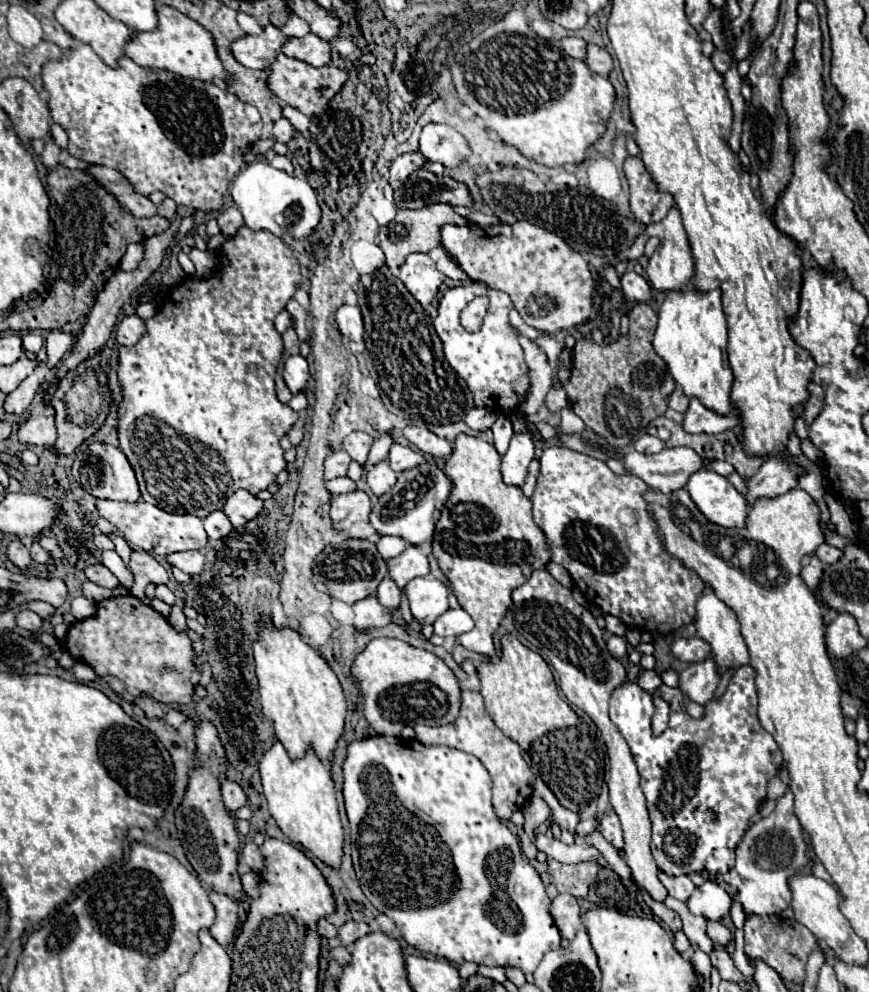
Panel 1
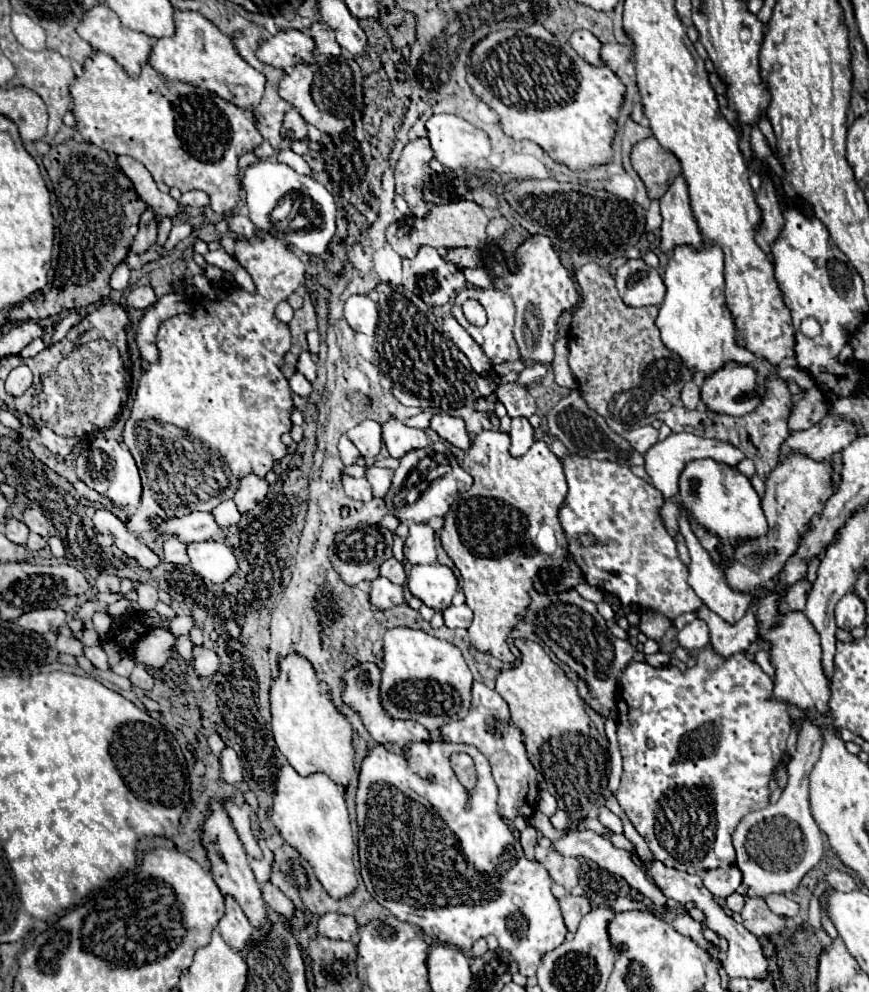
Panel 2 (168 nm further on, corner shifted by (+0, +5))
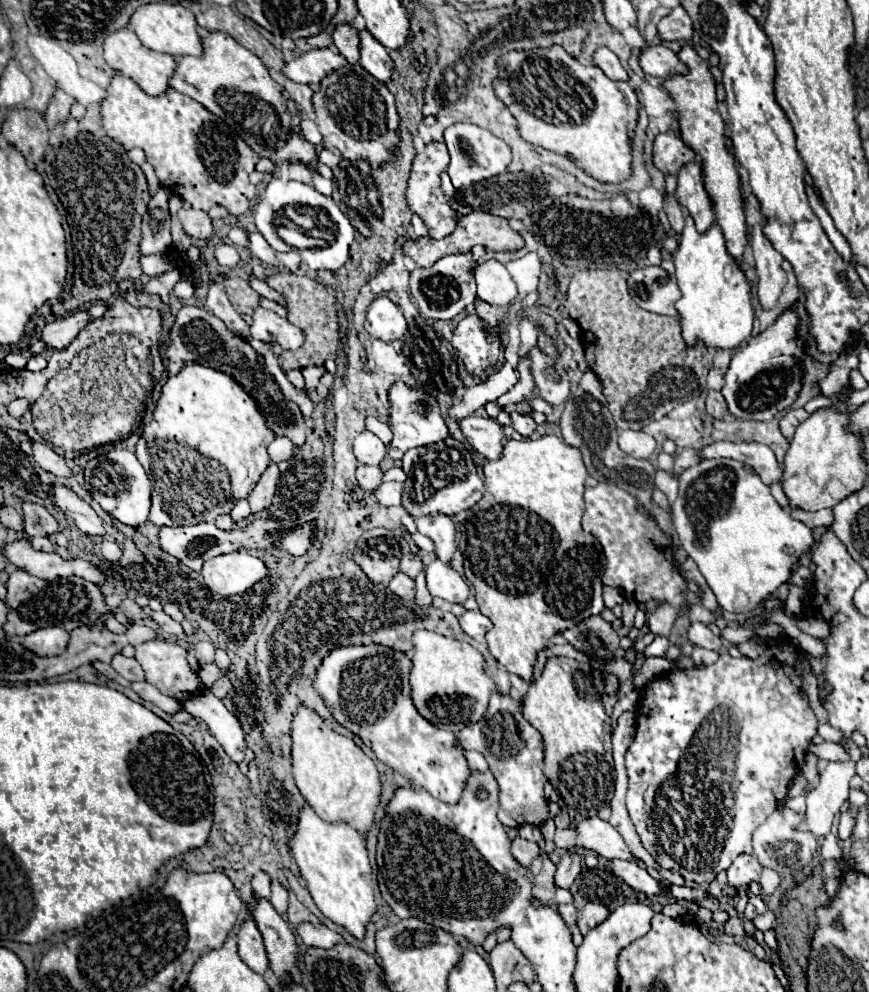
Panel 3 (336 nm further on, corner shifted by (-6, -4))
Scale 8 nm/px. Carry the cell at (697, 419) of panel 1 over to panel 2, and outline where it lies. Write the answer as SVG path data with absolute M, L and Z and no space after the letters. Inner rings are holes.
M725 363L721 371L709 375L701 387L703 403L725 415L745 415L763 401L765 385L757 381L753 365Z

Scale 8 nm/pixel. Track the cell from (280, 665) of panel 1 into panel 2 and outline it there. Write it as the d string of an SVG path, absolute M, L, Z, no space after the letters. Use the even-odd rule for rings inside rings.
M293 653L279 663L279 673L271 687L271 715L277 747L301 777L321 771L333 779L333 783L343 787L349 785L355 773L353 729L345 715L333 707L331 695L321 693L319 679L305 657Z

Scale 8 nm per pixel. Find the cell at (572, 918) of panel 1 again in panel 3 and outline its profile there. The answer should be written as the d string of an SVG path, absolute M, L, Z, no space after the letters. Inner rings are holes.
M587 902L587 904L585 904L585 908L579 912L577 928L579 928L579 930L581 930L581 934L585 936L591 928L595 928L597 924L601 924L607 916L609 916L609 910L607 910L603 904Z

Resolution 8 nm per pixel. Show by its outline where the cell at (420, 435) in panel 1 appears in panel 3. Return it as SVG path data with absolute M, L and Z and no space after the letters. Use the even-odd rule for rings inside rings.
M467 416L459 420L459 428L475 454L481 454L487 460L499 458L499 452L505 444L505 436L495 420Z

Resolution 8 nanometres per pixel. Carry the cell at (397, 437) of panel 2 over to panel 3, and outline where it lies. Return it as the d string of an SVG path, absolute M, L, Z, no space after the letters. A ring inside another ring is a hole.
M397 382L389 392L389 402L391 402L391 432L393 432L393 440L389 444L389 456L393 460L401 460L409 448L437 444L449 436L445 420L439 414L439 404L435 394L425 394L421 390Z

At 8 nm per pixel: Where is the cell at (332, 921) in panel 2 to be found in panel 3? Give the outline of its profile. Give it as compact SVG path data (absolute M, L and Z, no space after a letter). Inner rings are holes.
M299 924L299 936L305 946L313 948L333 948L343 942L341 934L329 930L325 924Z

